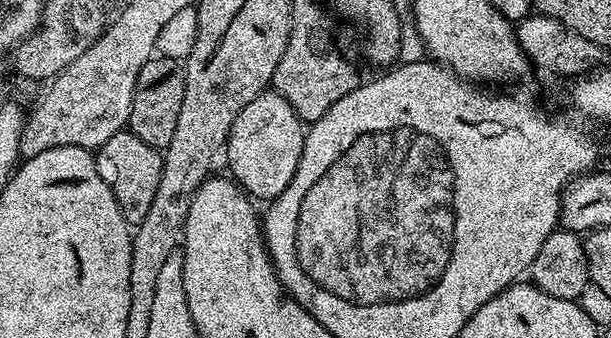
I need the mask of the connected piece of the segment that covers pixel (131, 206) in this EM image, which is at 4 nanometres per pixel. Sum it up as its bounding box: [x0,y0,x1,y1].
[94,129,162,222]

